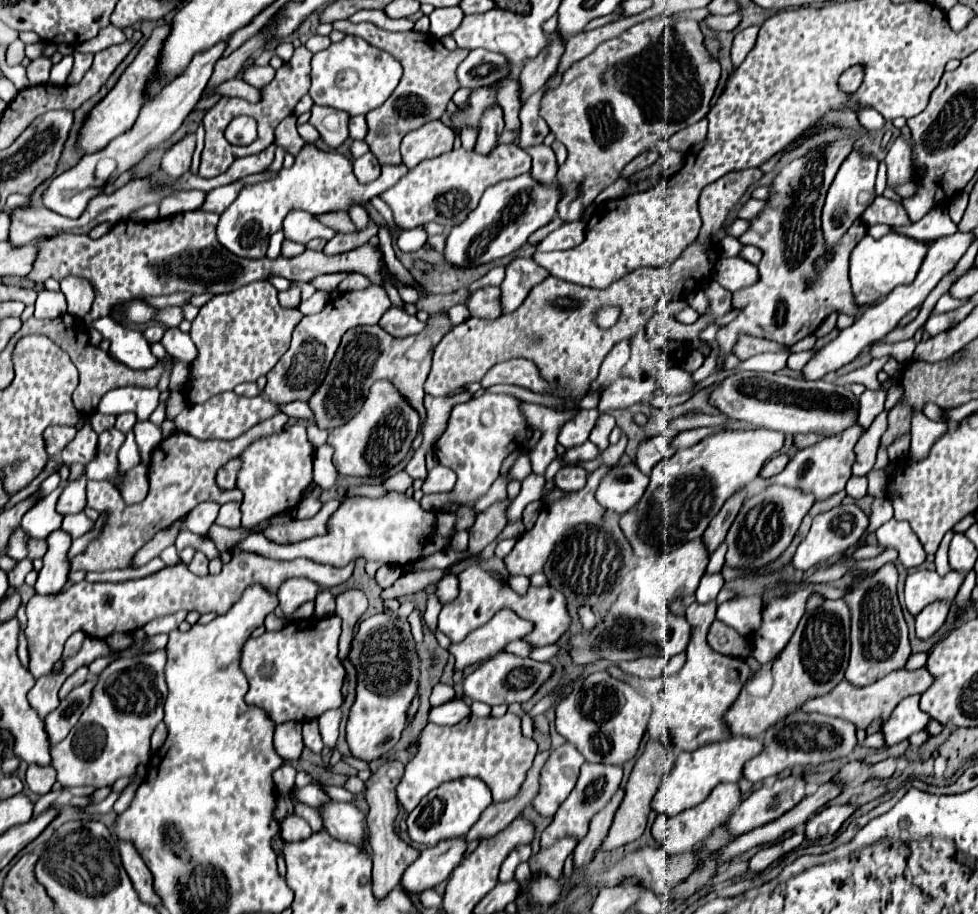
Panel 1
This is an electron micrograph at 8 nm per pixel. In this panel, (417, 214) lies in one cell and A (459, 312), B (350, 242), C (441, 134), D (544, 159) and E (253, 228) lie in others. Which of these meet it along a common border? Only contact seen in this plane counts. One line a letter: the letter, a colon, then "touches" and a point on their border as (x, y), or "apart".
A: apart
B: apart
C: touches (431, 157)
D: touches (531, 159)
E: touches (394, 184)

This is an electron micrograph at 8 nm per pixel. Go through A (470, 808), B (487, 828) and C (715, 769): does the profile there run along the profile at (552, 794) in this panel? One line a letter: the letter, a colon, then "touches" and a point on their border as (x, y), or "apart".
A: apart
B: touches (540, 777)
C: apart

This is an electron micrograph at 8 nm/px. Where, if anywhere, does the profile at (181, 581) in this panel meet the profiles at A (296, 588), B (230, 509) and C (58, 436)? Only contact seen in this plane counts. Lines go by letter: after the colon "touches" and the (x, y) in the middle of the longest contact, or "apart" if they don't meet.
A: touches (297, 576)
B: apart
C: apart

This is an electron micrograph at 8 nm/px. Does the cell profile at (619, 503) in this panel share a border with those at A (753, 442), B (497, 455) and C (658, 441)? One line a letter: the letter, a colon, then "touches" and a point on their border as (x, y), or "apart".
A: touches (640, 499)
B: apart
C: touches (639, 470)

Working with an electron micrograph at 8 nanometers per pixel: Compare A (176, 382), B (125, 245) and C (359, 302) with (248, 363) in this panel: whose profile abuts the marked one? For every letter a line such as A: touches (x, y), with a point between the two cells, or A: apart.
A: touches (186, 377)
B: touches (240, 287)
C: touches (287, 348)

